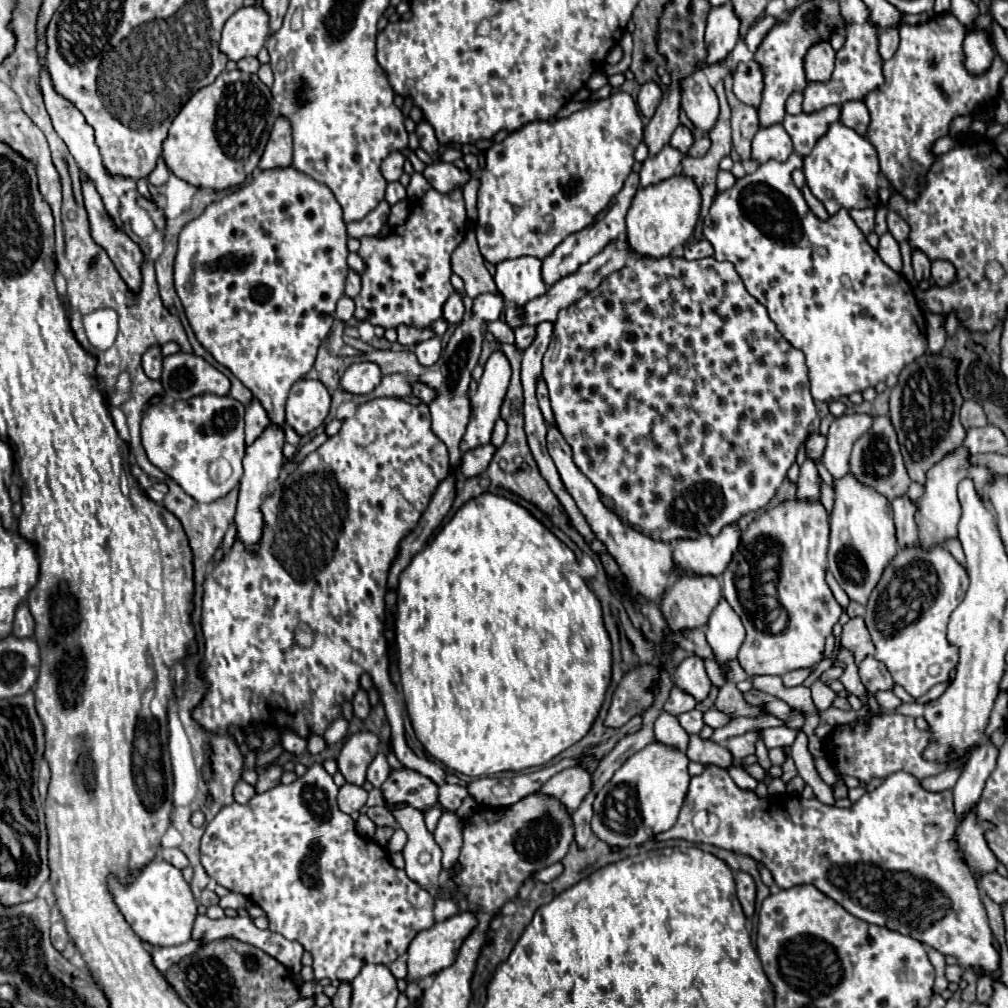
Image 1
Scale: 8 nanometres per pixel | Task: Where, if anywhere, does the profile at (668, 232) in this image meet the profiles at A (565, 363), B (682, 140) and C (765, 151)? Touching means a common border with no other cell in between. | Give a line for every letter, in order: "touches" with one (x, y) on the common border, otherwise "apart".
A: touches (653, 257)
B: apart
C: apart

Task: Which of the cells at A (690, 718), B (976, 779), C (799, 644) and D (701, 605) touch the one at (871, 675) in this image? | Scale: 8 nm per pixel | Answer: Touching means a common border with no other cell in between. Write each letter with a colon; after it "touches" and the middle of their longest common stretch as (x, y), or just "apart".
A: apart
B: apart
C: apart
D: apart

